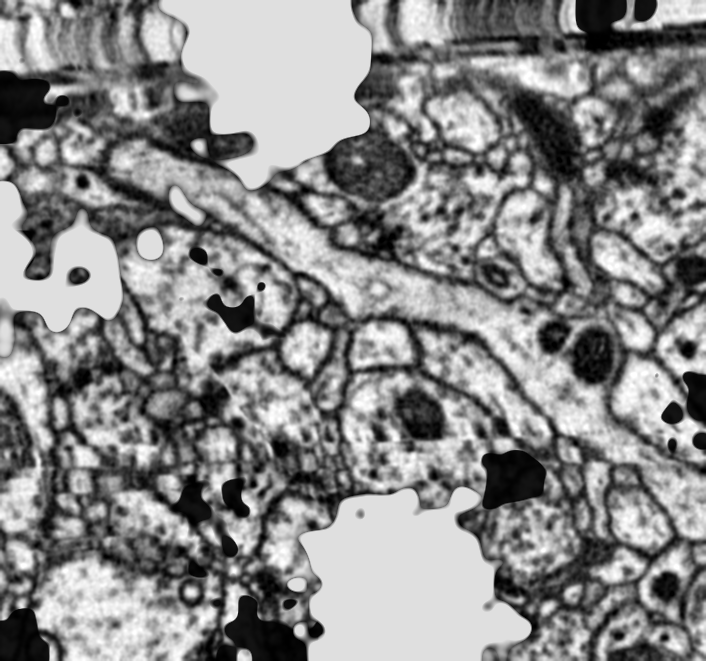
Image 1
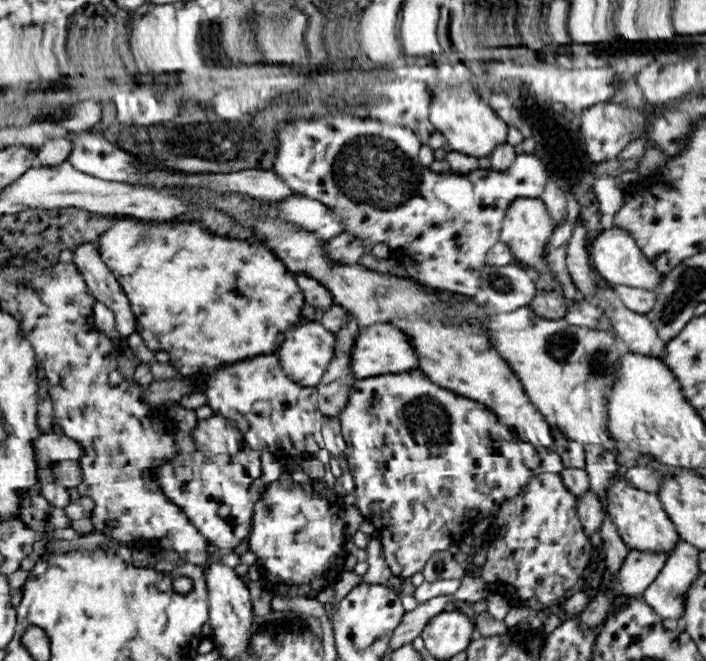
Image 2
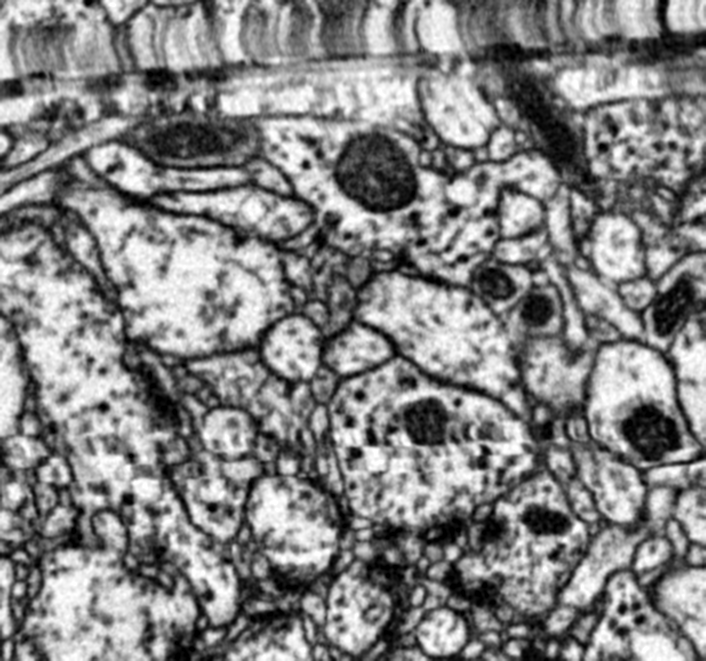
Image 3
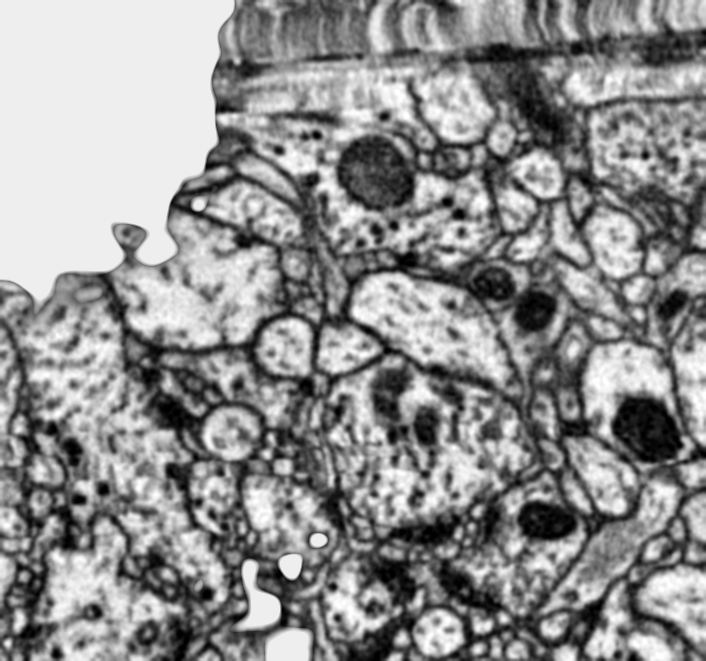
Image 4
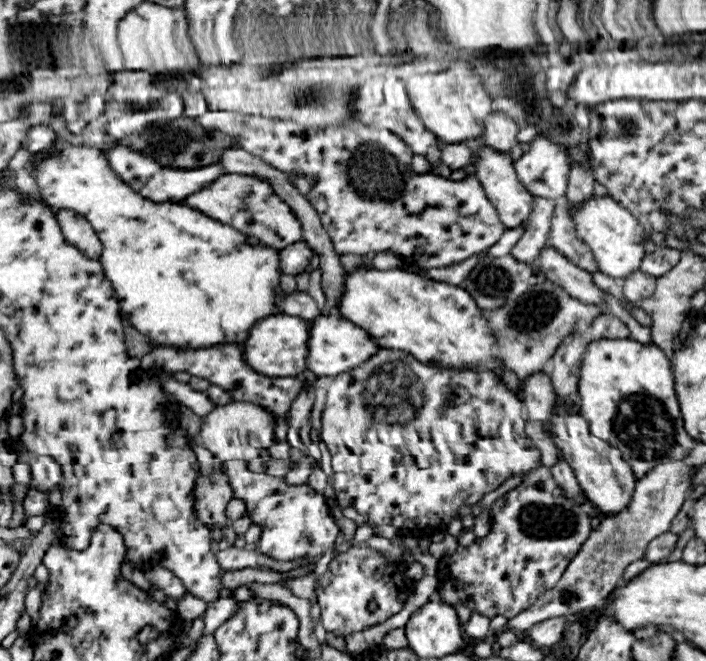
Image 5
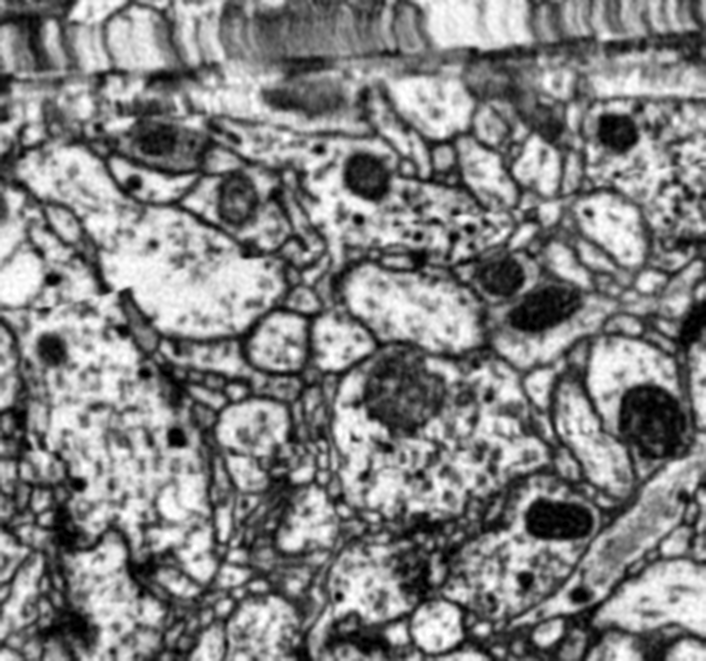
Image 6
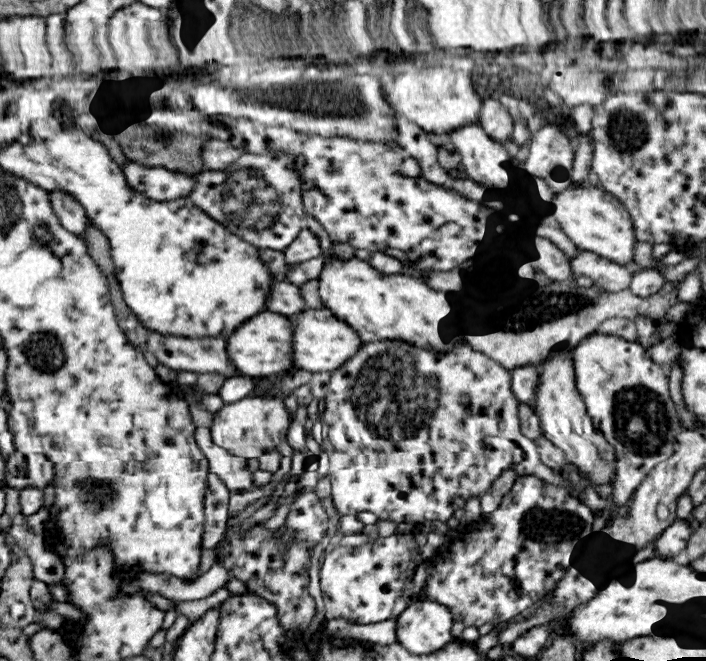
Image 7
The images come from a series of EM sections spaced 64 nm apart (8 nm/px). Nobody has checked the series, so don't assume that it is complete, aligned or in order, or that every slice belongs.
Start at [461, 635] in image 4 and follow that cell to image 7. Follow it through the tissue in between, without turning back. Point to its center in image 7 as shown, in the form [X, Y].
[424, 627]

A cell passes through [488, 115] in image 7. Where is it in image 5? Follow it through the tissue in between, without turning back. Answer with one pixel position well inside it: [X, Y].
[499, 132]

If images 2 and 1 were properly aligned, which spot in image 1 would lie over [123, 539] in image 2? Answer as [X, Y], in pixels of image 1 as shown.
[131, 547]

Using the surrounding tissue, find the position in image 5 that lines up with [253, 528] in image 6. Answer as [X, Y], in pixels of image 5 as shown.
[244, 530]

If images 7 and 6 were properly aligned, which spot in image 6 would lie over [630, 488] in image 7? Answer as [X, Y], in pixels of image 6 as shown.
[639, 486]

